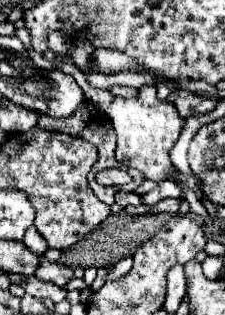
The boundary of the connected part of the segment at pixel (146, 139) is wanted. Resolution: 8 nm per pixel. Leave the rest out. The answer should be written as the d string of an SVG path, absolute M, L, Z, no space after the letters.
M142 86L140 96L132 98L132 100L114 98L114 102L106 108L106 118L110 120L110 124L118 136L116 160L120 164L142 172L142 176L152 182L174 180L180 188L190 188L190 190L194 190L198 186L202 188L202 180L196 174L178 172L178 168L170 160L170 150L174 148L174 144L182 132L182 118L178 116L176 108L170 102L156 98L154 86Z

